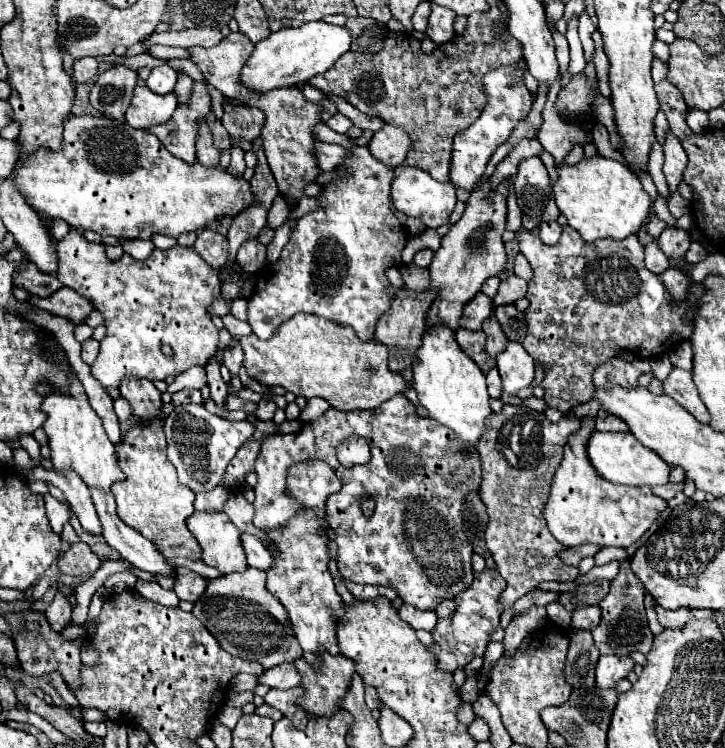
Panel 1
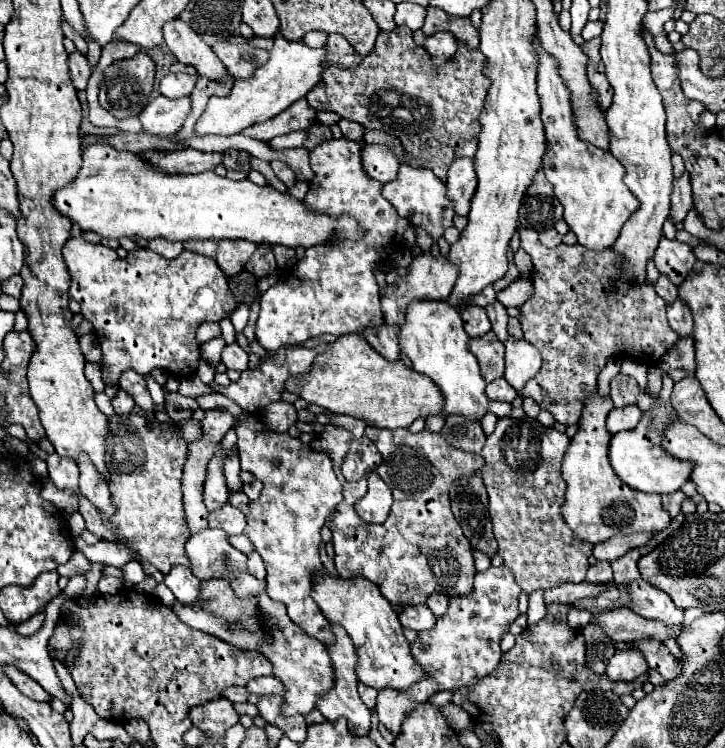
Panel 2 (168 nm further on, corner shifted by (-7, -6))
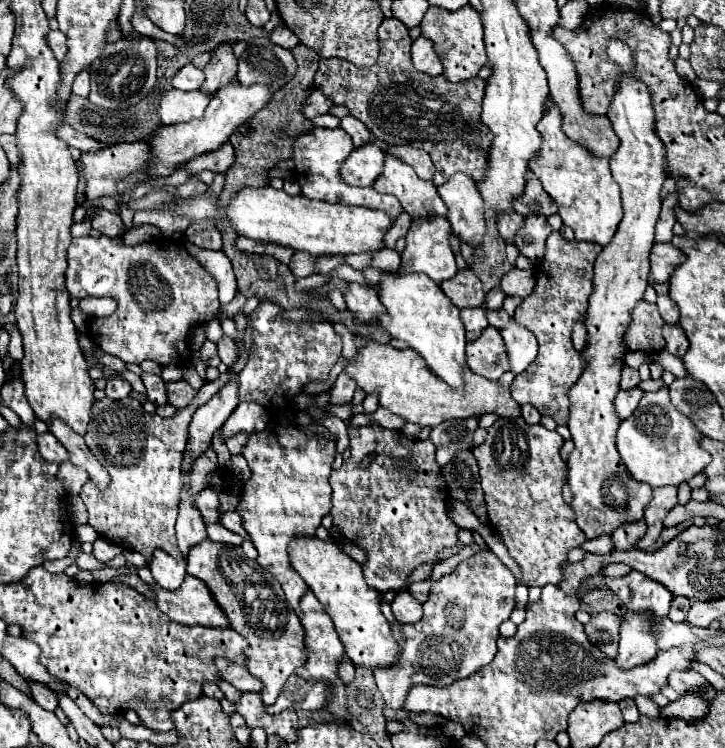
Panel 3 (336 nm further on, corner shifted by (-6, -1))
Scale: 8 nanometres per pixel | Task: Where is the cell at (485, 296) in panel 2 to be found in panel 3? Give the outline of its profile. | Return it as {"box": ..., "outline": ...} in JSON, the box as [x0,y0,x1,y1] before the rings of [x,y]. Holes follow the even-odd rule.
{"box":[440,269,484,309],"outline":[[[470,269],[458,271],[452,279],[442,281],[440,287],[446,293],[446,297],[458,309],[464,309],[464,307],[482,307],[482,303],[484,303],[482,283],[478,281],[478,277]]]}

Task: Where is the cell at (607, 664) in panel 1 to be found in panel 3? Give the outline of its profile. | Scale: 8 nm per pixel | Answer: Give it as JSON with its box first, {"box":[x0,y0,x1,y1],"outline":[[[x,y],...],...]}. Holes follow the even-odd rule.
{"box":[616,611,658,669],"outline":[[[628,611],[622,619],[620,627],[620,649],[616,657],[616,665],[624,669],[632,669],[652,661],[658,653],[656,645],[656,631],[654,625],[658,623],[658,615],[652,611],[634,613]]]}

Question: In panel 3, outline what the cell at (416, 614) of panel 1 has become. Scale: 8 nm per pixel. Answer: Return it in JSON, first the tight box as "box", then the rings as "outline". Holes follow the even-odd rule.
{"box":[392,591,422,625],"outline":[[[400,591],[396,595],[396,599],[392,601],[392,613],[394,613],[396,621],[402,625],[404,623],[416,623],[422,617],[422,605],[412,595],[408,595],[406,591]]]}

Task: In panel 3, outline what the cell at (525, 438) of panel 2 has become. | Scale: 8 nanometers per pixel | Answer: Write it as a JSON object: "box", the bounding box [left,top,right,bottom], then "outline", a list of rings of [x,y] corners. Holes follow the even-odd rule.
{"box":[474,417,586,587],"outline":[[[518,417],[518,419],[498,419],[498,421],[488,429],[488,435],[486,435],[484,443],[474,449],[474,457],[476,457],[478,467],[480,467],[480,481],[482,481],[482,489],[484,489],[484,501],[486,501],[486,509],[488,509],[488,519],[490,519],[492,527],[498,531],[500,539],[504,541],[504,545],[506,545],[510,557],[522,567],[522,583],[528,585],[528,587],[534,587],[534,585],[536,585],[536,587],[544,587],[544,585],[548,585],[548,583],[558,585],[560,579],[562,579],[562,569],[560,569],[560,565],[568,561],[568,557],[566,557],[568,551],[574,549],[574,547],[580,547],[580,545],[586,541],[586,535],[580,531],[580,527],[578,527],[576,521],[574,521],[574,511],[570,509],[570,505],[564,503],[562,493],[560,493],[560,491],[562,491],[562,483],[564,483],[564,479],[566,479],[566,473],[568,473],[564,461],[560,459],[560,447],[562,447],[562,445],[564,445],[564,439],[562,439],[556,431],[548,431],[548,429],[544,429],[542,425],[526,425],[526,421],[524,421],[522,417]]]}

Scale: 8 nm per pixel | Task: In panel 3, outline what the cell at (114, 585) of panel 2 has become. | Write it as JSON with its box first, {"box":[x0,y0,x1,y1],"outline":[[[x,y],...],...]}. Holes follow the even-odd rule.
{"box":[113,573,228,627],"outline":[[[136,573],[122,575],[113,581],[114,583],[126,583],[130,587],[134,587],[140,595],[152,599],[156,603],[156,607],[166,613],[170,619],[174,619],[176,623],[182,625],[204,625],[204,627],[228,627],[228,619],[224,619],[224,613],[220,611],[220,607],[216,607],[216,601],[212,599],[212,595],[208,595],[208,587],[204,587],[204,583],[200,583],[200,579],[186,575],[184,583],[180,587],[180,591],[166,591],[160,585],[146,585]]]}

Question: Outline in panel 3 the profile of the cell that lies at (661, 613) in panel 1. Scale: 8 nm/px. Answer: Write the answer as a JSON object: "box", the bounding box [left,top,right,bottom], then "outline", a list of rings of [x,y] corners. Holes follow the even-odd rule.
{"box":[578,571,672,617],"outline":[[[632,571],[626,577],[618,579],[606,579],[606,577],[592,577],[584,583],[578,597],[584,597],[588,591],[592,591],[598,585],[608,585],[630,611],[654,611],[660,617],[666,617],[670,611],[672,593],[652,579],[648,579],[644,573]]]}

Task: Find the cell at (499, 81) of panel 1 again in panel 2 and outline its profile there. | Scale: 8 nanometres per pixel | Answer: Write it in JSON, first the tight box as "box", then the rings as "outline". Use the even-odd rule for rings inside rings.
{"box":[447,156,477,216],"outline":[[[461,156],[451,164],[447,178],[447,196],[453,200],[457,214],[465,216],[469,212],[475,190],[477,190],[475,158]]]}

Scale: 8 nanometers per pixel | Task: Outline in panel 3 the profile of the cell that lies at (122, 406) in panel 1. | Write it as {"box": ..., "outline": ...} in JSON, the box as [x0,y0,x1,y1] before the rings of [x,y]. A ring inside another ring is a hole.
{"box":[106,373,132,399],"outline":[[[120,373],[106,377],[106,395],[110,399],[124,399],[124,397],[130,395],[130,391],[132,391],[130,383],[126,379],[122,379]]]}

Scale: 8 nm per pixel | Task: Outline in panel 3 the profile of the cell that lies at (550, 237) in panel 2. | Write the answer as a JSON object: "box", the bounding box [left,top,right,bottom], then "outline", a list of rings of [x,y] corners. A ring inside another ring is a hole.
{"box":[512,215,552,265],"outline":[[[528,215],[528,217],[524,217],[524,225],[516,231],[512,243],[518,247],[520,255],[528,257],[532,261],[532,265],[536,265],[544,257],[546,237],[550,233],[552,233],[552,227],[548,225],[546,217]]]}

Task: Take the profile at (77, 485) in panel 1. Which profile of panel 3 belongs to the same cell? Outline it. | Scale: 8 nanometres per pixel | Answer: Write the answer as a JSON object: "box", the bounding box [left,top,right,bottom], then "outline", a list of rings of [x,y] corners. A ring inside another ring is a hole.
{"box":[36,431,68,465],"outline":[[[50,431],[38,435],[38,437],[36,437],[36,443],[38,443],[40,455],[42,455],[46,461],[54,461],[54,463],[58,463],[58,465],[64,463],[64,461],[68,461],[68,451],[58,443],[58,439],[56,439]]]}

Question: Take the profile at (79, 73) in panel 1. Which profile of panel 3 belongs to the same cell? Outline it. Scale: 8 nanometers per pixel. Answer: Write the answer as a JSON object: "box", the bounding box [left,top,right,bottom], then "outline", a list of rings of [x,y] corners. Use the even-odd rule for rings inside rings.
{"box":[48,31,68,61],"outline":[[[50,31],[48,33],[48,47],[52,49],[52,53],[58,61],[64,59],[64,51],[68,51],[68,47],[66,47],[66,39],[64,39],[62,31]]]}

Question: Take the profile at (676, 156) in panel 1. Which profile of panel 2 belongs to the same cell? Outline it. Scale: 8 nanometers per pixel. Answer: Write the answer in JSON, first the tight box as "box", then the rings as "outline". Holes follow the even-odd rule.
{"box":[671,172,693,222],"outline":[[[683,172],[681,178],[673,182],[673,194],[671,194],[671,220],[683,222],[687,212],[693,208],[693,198],[691,198],[691,182],[689,182],[689,172]]]}

